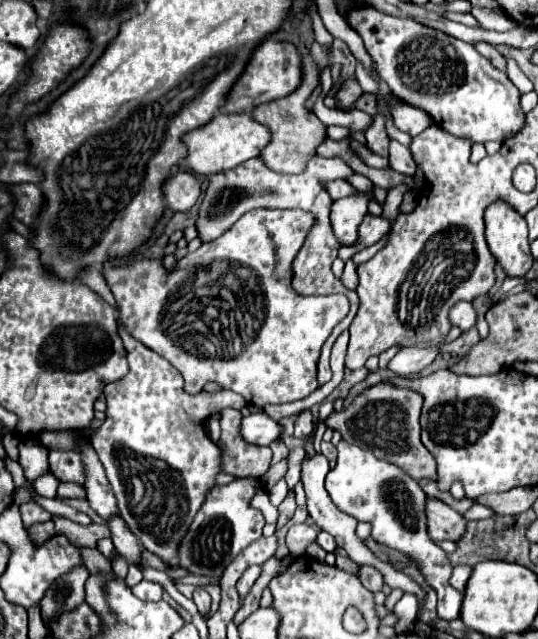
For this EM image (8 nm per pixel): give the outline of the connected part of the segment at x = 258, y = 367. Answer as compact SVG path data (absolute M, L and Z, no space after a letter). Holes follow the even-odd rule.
M256 209L256 211L248 211L246 215L242 215L242 217L232 225L232 229L228 229L228 231L226 231L224 235L220 235L218 239L214 239L214 241L210 241L210 243L202 243L202 247L200 247L198 251L188 253L184 259L176 261L176 265L174 265L170 271L166 271L166 267L162 265L160 259L142 259L142 261L136 261L136 263L132 263L132 265L124 265L124 267L110 267L110 265L104 267L106 281L108 281L108 285L110 285L112 293L114 293L114 299L116 299L116 311L118 311L120 323L124 325L124 329L128 331L128 335L132 335L136 341L144 343L146 347L150 347L150 349L156 351L158 355L166 357L178 371L182 371L182 377L184 377L184 391L186 391L186 393L192 393L192 395L194 395L194 393L200 393L202 387L204 387L208 381L214 381L214 383L222 385L224 389L230 389L230 391L234 391L234 393L240 393L240 395L246 399L246 403L258 405L258 407L264 407L264 405L268 405L268 403L292 403L292 401L298 401L298 399L308 397L312 391L318 389L316 365L318 365L320 349L322 349L324 341L328 339L328 335L332 333L332 329L348 315L348 299L346 299L344 295L330 295L330 297L300 297L300 295L296 295L296 291L294 291L292 285L290 285L290 283L292 283L292 261L294 261L294 257L298 255L300 247L304 245L304 239L308 237L308 231L312 229L312 223L314 223L314 215L308 213L308 211L300 211L300 209ZM214 261L238 263L238 265L242 265L242 267L252 269L252 273L254 273L254 277L256 277L256 287L258 287L258 293L256 293L256 291L250 291L250 293L246 293L246 297L238 297L240 301L238 301L236 309L232 309L232 317L230 317L230 313L228 313L226 329L220 327L220 333L214 333L214 329L210 329L210 327L206 329L206 325L200 321L200 317L190 321L190 319L188 319L190 313L188 313L186 309L182 309L182 305L180 305L180 309L178 309L178 305L174 305L174 301L180 301L180 297L184 295L184 285L186 285L186 281L190 279L190 275L194 275L194 269L208 267L208 265L212 265Z

